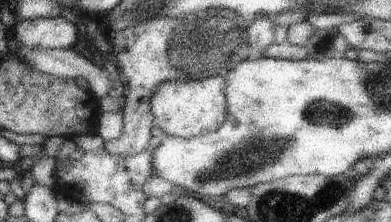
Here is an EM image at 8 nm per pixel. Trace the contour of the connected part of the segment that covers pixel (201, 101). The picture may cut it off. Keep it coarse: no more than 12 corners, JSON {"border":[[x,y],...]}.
{"border":[[224,77],[163,82],[154,124],[189,139],[229,112]]}

